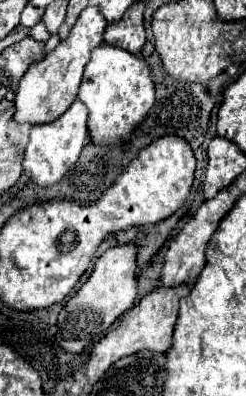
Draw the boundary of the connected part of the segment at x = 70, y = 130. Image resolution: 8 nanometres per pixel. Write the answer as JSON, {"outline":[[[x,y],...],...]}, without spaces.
{"outline":[[[76,99],[70,105],[70,109],[60,119],[56,119],[54,123],[34,125],[32,127],[22,167],[24,167],[24,171],[30,171],[30,179],[38,187],[56,185],[76,165],[76,161],[78,161],[78,157],[80,157],[80,153],[82,153],[82,149],[86,145],[86,135],[88,135],[86,119],[88,119],[86,105]]]}

